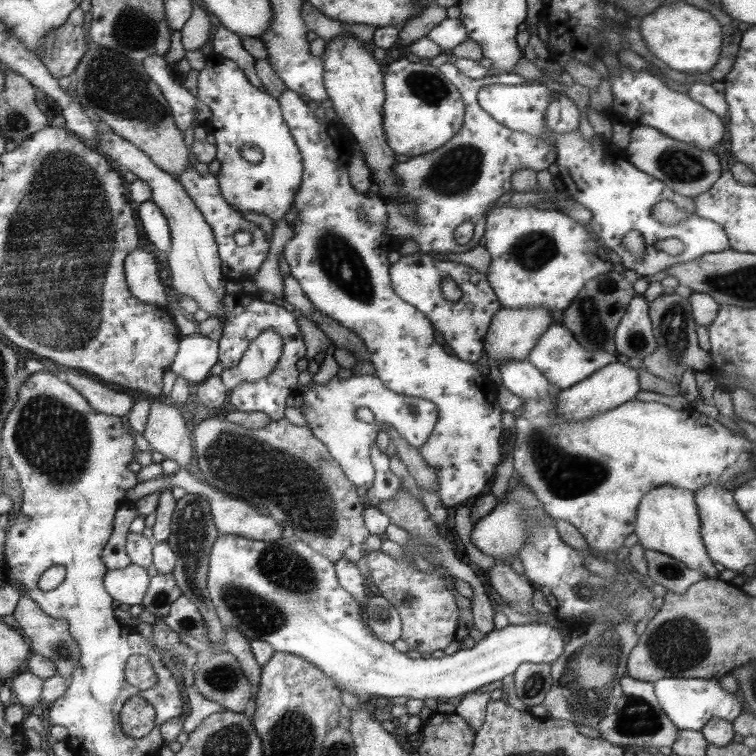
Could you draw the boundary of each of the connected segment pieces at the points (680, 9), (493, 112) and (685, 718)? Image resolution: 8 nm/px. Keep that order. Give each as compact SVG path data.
M671 4L661 6L647 14L639 22L639 34L657 60L665 62L669 68L683 74L707 74L719 58L721 50L721 30L719 24L703 10L697 10L687 4Z
M531 82L523 86L507 86L507 84L497 84L497 86L487 86L479 94L481 106L487 110L493 120L501 122L509 130L519 130L527 134L539 134L545 132L545 108L549 106L549 90L541 82Z
M665 678L665 680L657 680L653 684L653 688L655 688L659 708L663 710L667 720L677 730L701 732L705 728L705 724L709 724L709 720L717 720L717 718L733 724L733 720L743 712L745 700L741 698L741 692L729 694L721 686L721 680L715 680L715 678L709 678L709 680L705 680L705 678L693 678L693 680Z

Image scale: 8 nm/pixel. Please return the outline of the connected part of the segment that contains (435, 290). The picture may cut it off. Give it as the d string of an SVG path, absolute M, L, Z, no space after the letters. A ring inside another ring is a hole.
M415 252L409 256L401 256L399 262L391 268L393 274L393 292L415 310L421 310L425 318L433 324L445 344L453 348L455 356L467 364L477 364L481 350L485 348L485 336L489 334L491 318L501 310L497 294L491 290L491 284L485 274L477 272L473 266L453 262L453 260L433 260L423 252ZM451 276L453 282L461 288L461 302L447 302L441 296L441 280Z

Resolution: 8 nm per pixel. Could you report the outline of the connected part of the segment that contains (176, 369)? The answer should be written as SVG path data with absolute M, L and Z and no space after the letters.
M201 334L183 336L179 356L171 372L187 382L205 384L211 378L211 370L221 362L221 342Z

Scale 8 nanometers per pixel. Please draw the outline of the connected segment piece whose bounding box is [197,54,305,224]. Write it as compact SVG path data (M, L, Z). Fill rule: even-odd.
M211 54L207 60L207 68L199 72L197 88L199 100L213 112L205 126L219 146L219 162L223 166L219 174L221 192L233 210L265 214L277 224L287 212L293 212L295 196L301 192L305 180L303 152L285 120L281 100L271 96L267 90L257 88L235 60L217 54ZM247 144L261 146L265 152L265 160L261 164L251 164L241 156Z

